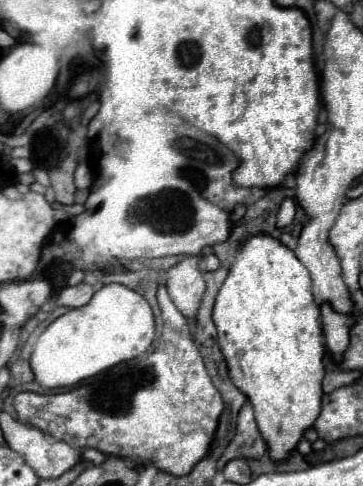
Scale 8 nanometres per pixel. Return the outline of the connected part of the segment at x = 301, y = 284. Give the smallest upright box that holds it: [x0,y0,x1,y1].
[214,236,326,462]

